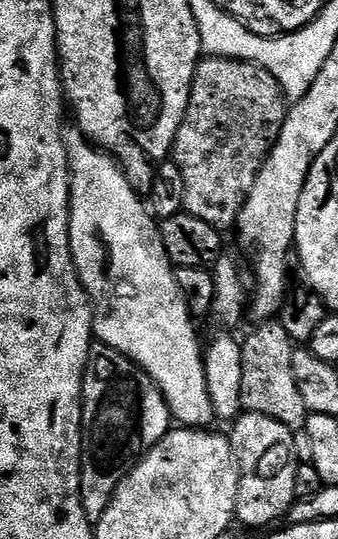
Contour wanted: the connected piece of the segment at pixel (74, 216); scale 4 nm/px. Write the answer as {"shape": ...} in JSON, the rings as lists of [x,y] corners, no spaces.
{"shape":[[[93,145],[85,147],[73,147],[71,151],[71,174],[69,177],[69,244],[73,260],[77,266],[77,272],[81,278],[81,284],[85,287],[85,292],[93,305],[93,333],[94,336],[104,346],[115,349],[120,355],[126,355],[132,363],[148,373],[157,382],[157,387],[163,393],[163,397],[169,406],[169,414],[178,424],[192,427],[194,429],[205,429],[210,426],[209,422],[214,422],[213,405],[211,397],[207,391],[207,377],[205,376],[205,356],[203,354],[203,343],[197,340],[195,320],[189,314],[189,307],[185,304],[185,298],[181,296],[181,290],[177,284],[177,272],[172,261],[167,257],[167,249],[163,249],[161,240],[161,228],[158,220],[151,214],[150,208],[145,203],[142,196],[129,183],[124,171],[121,170],[120,163],[104,149],[98,149]]]}

